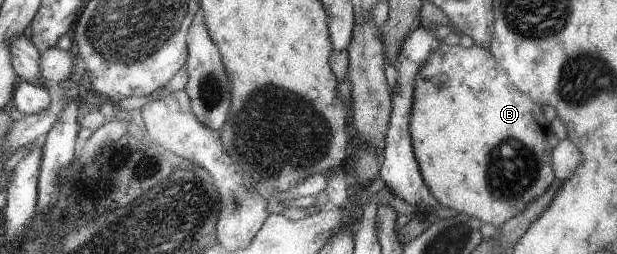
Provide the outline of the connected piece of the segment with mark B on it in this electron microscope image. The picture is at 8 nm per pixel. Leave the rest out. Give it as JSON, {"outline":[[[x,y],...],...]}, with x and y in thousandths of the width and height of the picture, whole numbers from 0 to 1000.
{"outline":[[[716,161],[710,193],[702,201],[697,224],[679,264],[677,287],[673,295],[669,386],[671,406],[666,421],[663,484],[669,598],[687,720],[695,736],[700,768],[713,807],[739,823],[742,839],[776,862],[783,882],[797,878],[797,886],[809,894],[818,870],[849,831],[857,799],[878,772],[900,717],[900,689],[893,654],[893,594],[903,575],[906,551],[885,488],[877,417],[823,327],[822,287],[809,268],[802,224],[783,185],[768,173],[754,189],[746,173],[724,177]]]}

